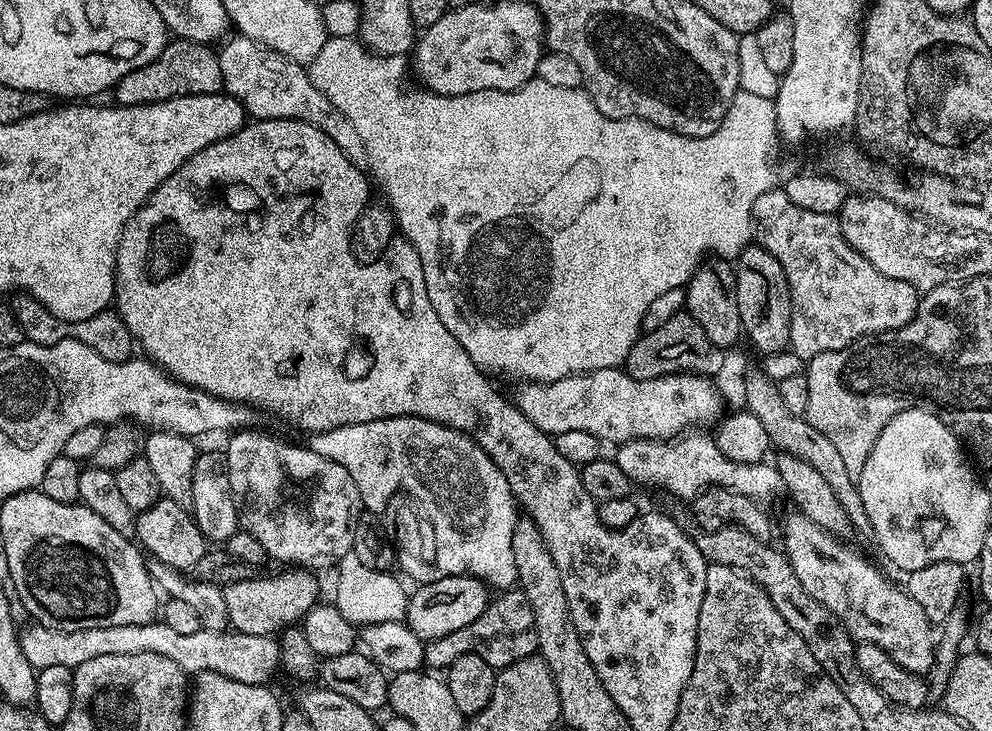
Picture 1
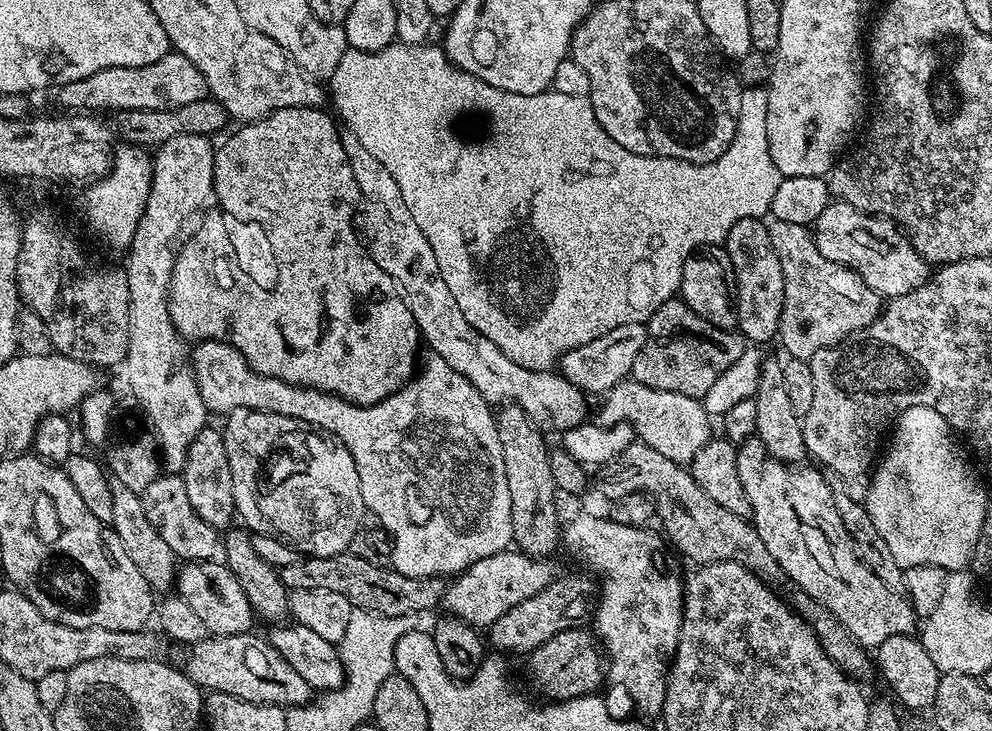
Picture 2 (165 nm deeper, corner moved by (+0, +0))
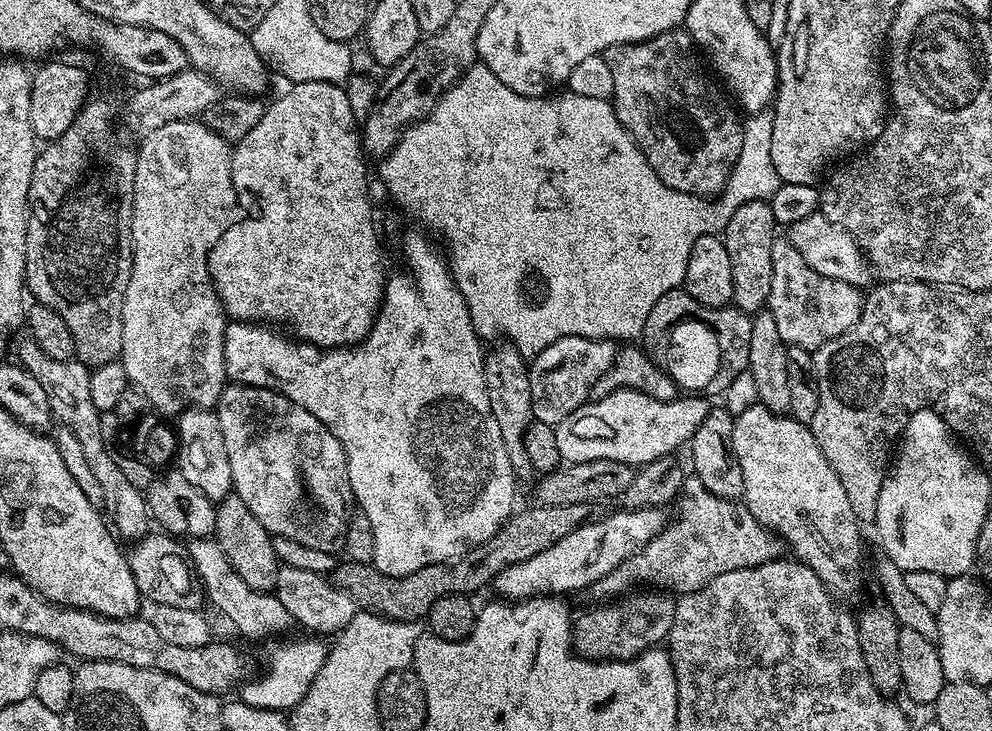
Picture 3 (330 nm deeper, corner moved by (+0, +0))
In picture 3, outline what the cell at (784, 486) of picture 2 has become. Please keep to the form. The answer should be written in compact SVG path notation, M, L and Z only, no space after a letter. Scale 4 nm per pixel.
M755 404L754 406L750 406L750 410L742 410L742 414L735 416L732 445L734 446L734 454L738 458L738 466L742 466L742 482L744 483L742 503L750 510L750 514L754 514L754 518L758 518L758 522L763 528L771 528L784 541L787 551L795 559L799 560L801 564L810 566L810 570L814 570L814 574L818 574L818 578L827 586L828 591L832 593L833 597L841 598L840 596L846 595L848 584L856 584L860 580L861 525L856 519L854 510L850 510L850 498L846 498L846 490L842 486L842 482L838 482L838 474L834 474L830 462L826 462L826 458L814 438L811 427L807 424L798 423L792 419L791 415L771 412L762 407L761 404Z

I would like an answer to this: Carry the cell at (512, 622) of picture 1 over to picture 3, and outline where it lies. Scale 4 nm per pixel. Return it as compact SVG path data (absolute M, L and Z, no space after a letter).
M688 474L684 477L684 486L680 490L678 505L680 509L676 512L676 521L665 523L661 532L653 540L646 542L646 546L641 552L635 552L622 566L610 570L606 578L594 582L590 589L593 601L608 602L613 598L620 598L625 595L635 584L648 584L660 590L667 590L672 594L683 594L702 590L706 582L718 578L718 574L726 574L730 570L742 570L743 568L753 568L759 564L765 564L771 560L779 560L785 555L786 545L771 528L763 528L750 514L750 510L740 500L727 500L718 498L702 486L702 482L695 474Z

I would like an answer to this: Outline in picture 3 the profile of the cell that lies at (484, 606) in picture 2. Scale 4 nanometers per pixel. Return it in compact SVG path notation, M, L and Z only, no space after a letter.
M633 508L619 510L604 516L601 520L579 524L566 538L554 542L542 554L534 554L534 558L526 558L526 562L518 562L514 566L506 566L494 581L495 595L509 602L529 600L532 596L549 594L565 594L564 592L580 592L591 589L594 582L606 578L610 570L622 566L635 552L641 552L663 530L666 517L664 508Z

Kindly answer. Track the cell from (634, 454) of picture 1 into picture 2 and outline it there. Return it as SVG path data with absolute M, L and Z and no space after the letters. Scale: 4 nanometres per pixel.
M626 379L621 384L615 384L603 397L604 405L600 408L599 423L607 426L610 424L629 424L633 433L638 437L639 443L650 446L658 450L665 458L670 458L670 462L691 465L694 454L706 446L706 442L713 439L713 421L705 410L703 403L695 396L686 394L674 394L670 390L654 390L650 386L642 386L642 382L634 379Z

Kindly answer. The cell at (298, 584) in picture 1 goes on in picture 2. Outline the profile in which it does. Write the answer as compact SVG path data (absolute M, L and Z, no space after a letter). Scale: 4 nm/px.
M211 559L185 563L177 571L174 588L179 596L196 611L198 618L202 618L202 623L206 625L206 630L213 636L242 634L253 627L251 624L252 620L254 621L254 613L250 602L246 598L246 594L242 594L242 586L238 586L238 578L228 569L227 564L223 562Z

